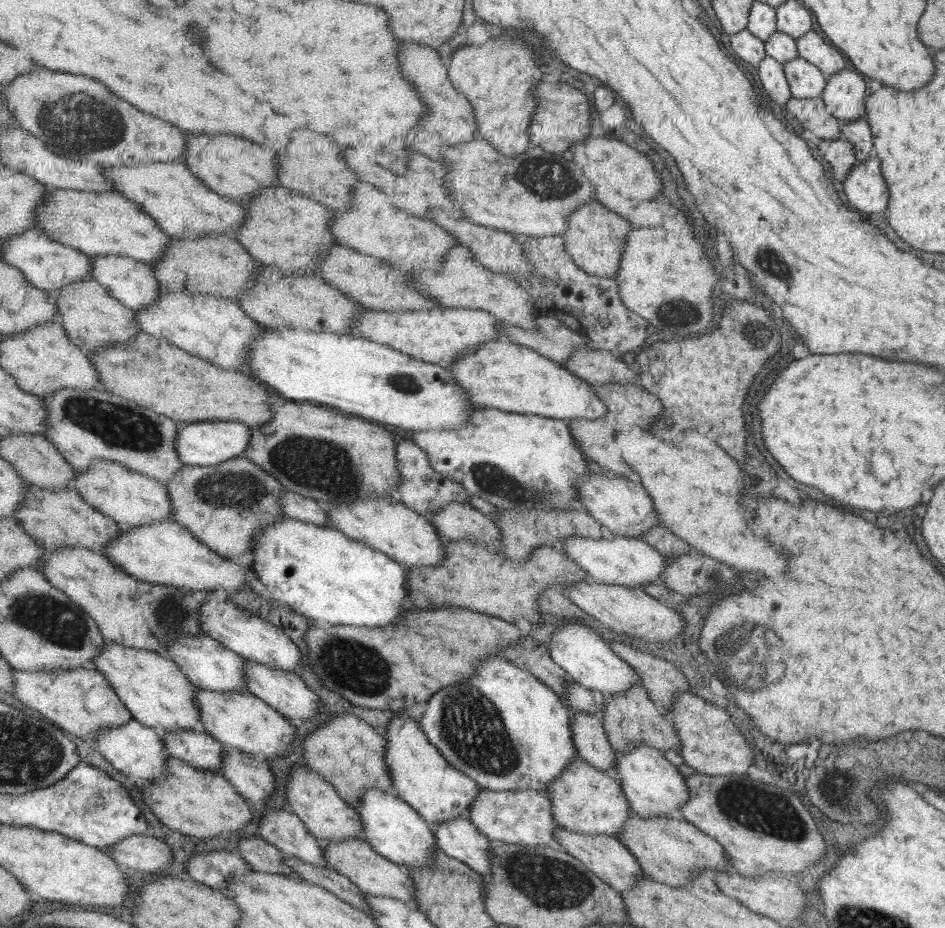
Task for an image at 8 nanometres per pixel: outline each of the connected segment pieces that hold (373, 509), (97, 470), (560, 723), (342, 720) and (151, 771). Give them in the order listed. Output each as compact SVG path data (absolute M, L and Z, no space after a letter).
M393 496L364 498L349 506L324 505L330 526L350 539L364 543L381 551L407 568L411 566L433 566L444 561L444 540L437 534L434 524L424 515L406 507Z
M112 460L92 462L83 472L76 472L69 485L95 510L124 527L133 528L153 524L158 520L169 519L172 512L172 502L165 484L149 475L129 470Z
M501 655L488 656L475 664L475 675L433 693L419 720L428 742L457 770L472 778L479 788L487 790L535 790L544 793L548 784L576 758L570 713L551 687L529 672L515 667Z
M340 713L337 717L332 717L328 722L321 725L313 724L316 729L304 738L301 749L303 751L304 762L307 762L307 769L321 775L325 782L331 783L337 794L354 808L360 806L362 796L366 794L368 788L376 788L383 792L393 792L392 778L390 770L386 767L384 752L385 740L377 734L372 724L365 719L359 719L357 714Z
M129 720L126 724L116 728L100 730L95 741L92 742L93 749L98 751L118 772L122 772L129 778L159 778L164 776L166 770L166 755L161 734L151 727L143 726L136 720Z

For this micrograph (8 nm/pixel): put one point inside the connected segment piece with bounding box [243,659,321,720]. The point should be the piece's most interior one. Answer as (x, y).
(286, 690)

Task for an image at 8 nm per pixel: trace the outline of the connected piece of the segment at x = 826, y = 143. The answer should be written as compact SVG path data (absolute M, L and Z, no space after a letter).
M839 137L835 140L820 140L816 147L817 154L831 166L834 178L842 183L856 162L852 144Z

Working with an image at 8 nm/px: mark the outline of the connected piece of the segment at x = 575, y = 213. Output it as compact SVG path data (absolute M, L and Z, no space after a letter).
M593 199L584 202L580 208L572 210L566 218L566 225L568 228L561 237L565 239L566 249L573 257L573 262L588 274L614 278L619 271L626 238L633 231L632 223L618 215L616 211L609 212L608 207L599 203L599 200Z

